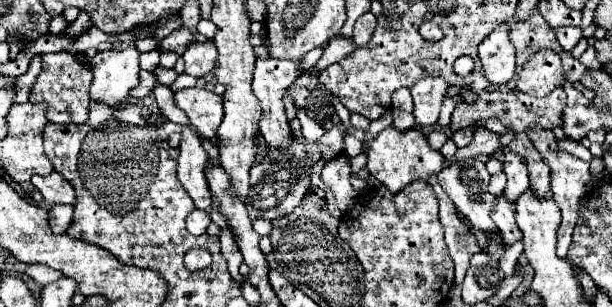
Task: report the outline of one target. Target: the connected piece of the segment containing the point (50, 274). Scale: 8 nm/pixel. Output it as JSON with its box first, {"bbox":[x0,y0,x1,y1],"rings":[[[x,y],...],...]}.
{"bbox":[25,265,63,285],"rings":[[[29,265],[27,271],[25,271],[29,277],[33,277],[35,281],[39,281],[41,285],[49,285],[49,283],[55,283],[59,281],[63,275],[57,273],[55,269],[47,269],[45,265]]]}

